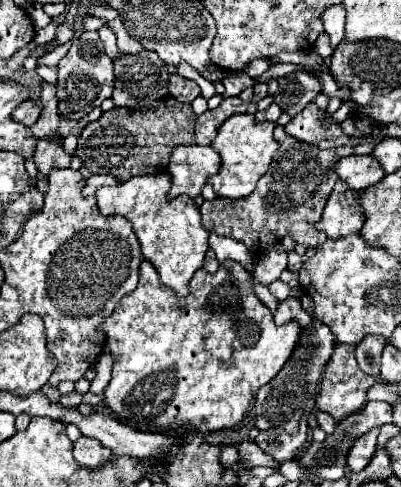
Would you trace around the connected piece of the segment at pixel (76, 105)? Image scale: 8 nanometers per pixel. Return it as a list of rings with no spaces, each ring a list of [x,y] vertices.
[[[83,31],[79,39],[71,41],[69,53],[59,61],[59,79],[57,79],[57,97],[59,97],[59,115],[69,117],[69,119],[81,119],[87,113],[93,111],[93,107],[101,107],[101,103],[109,97],[113,97],[113,81],[115,81],[115,71],[113,71],[113,61],[105,55],[103,43],[99,39],[97,31]]]

